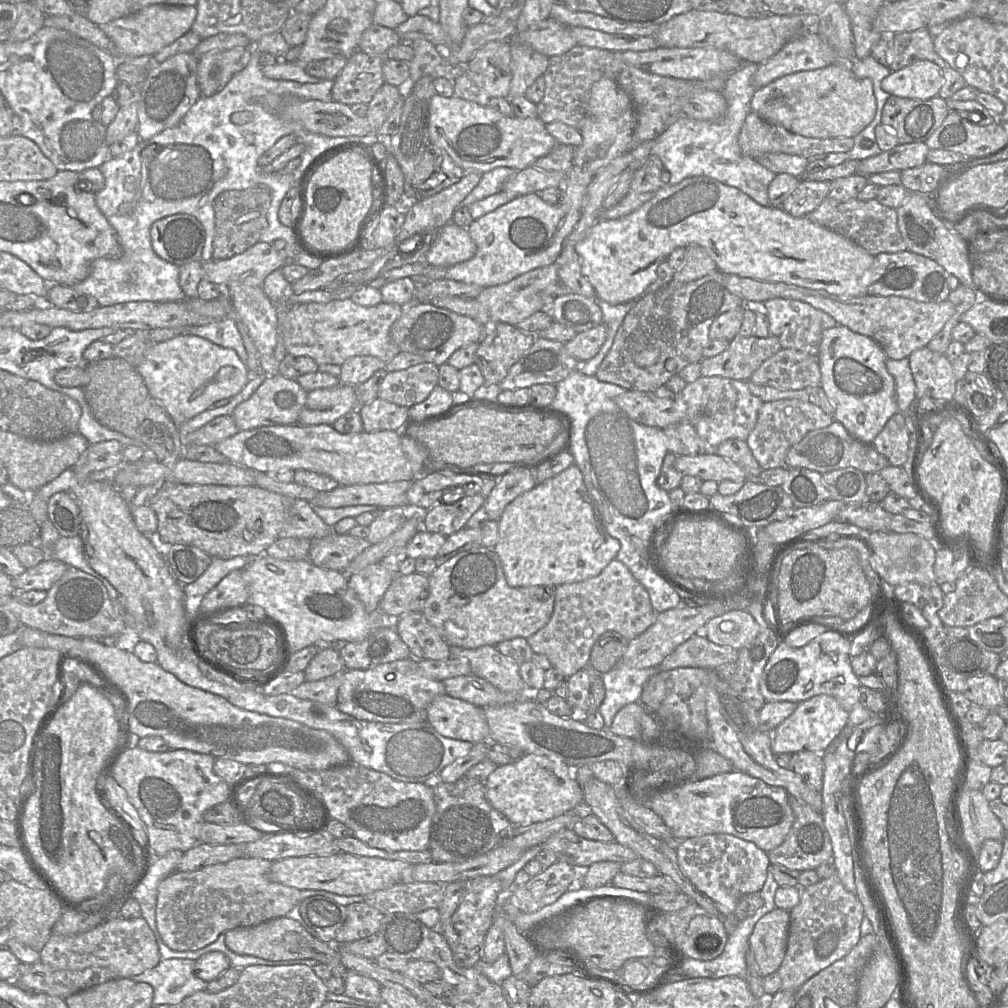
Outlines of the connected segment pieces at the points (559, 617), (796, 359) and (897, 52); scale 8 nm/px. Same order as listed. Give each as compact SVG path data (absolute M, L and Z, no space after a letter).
M615 558L595 577L557 586L549 622L526 639L533 652L545 655L566 680L589 666L592 647L603 633L614 631L630 641L645 632L657 614L646 588Z
M782 348L760 365L750 381L784 390L819 386L821 373L818 358L796 349Z
M927 29L889 36L887 66L893 72L917 60L929 60L947 66L934 50L934 40Z

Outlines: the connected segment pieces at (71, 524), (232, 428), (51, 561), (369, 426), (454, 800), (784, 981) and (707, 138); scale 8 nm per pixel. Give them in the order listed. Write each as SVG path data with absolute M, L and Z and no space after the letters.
M59 492L47 501L48 518L62 537L80 534L80 509L70 492Z
M231 415L218 416L184 439L185 445L212 445L235 435L240 431Z
M47 556L40 564L26 569L21 575L12 578L16 592L48 591L67 571L68 566L60 560Z
M381 398L358 406L365 432L382 430L402 431L409 421L409 408L399 406Z
M465 776L454 783L444 783L439 779L433 786L435 813L431 821L429 852L433 862L463 862L491 850L505 839L515 828L499 811L494 809L485 795L484 783L471 780Z
M837 875L801 889L800 902L790 911L788 942L778 973L780 990L798 991L811 977L846 956L861 938L864 910L856 894L845 889Z
M743 63L727 77L721 91L727 101L727 111L721 119L705 121L681 115L654 139L651 154L658 156L665 169L671 173L669 185L676 185L692 176L707 176L738 188L762 206L771 207L768 187L776 174L760 164L757 159L744 155L738 141L743 123L752 111L751 100L757 90L754 86L757 69L757 64Z

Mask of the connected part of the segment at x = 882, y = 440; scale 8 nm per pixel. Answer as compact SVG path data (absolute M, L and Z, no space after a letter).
M897 412L889 418L873 446L891 465L904 466L908 458L909 432L903 413Z

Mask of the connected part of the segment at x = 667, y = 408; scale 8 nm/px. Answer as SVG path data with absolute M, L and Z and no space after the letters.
M626 391L614 398L617 406L635 422L661 429L686 421L686 406L659 398L653 392Z

